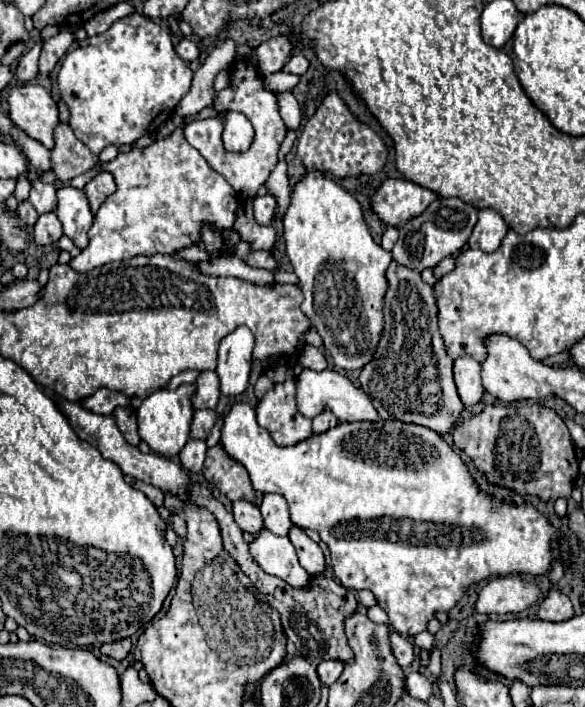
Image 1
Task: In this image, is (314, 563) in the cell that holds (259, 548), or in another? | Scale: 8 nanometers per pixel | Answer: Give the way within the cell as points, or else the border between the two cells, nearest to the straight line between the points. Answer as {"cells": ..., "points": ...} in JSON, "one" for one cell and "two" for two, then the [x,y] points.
{"cells":"two","points":[[287,536],[290,538],[290,541],[292,542],[294,549],[296,550],[300,565],[311,576]]}

